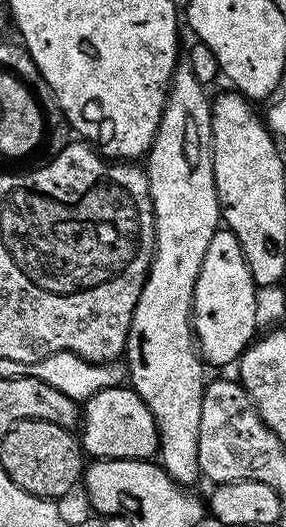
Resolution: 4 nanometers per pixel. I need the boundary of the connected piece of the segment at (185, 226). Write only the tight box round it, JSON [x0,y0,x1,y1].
[125,59,221,487]

